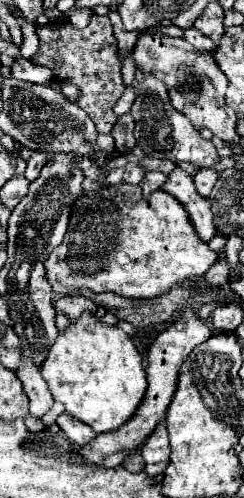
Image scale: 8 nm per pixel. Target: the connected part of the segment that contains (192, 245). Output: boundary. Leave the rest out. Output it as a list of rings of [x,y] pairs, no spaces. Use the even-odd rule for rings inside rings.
[[[125,183],[103,187],[99,191],[83,191],[77,201],[73,201],[65,241],[53,249],[45,261],[47,281],[59,295],[87,287],[95,289],[95,293],[111,291],[123,297],[157,297],[185,277],[205,275],[207,269],[217,261],[217,253],[193,233],[193,225],[187,219],[189,215],[185,213],[183,205],[165,191],[151,193],[147,199],[143,199],[141,187]]]

